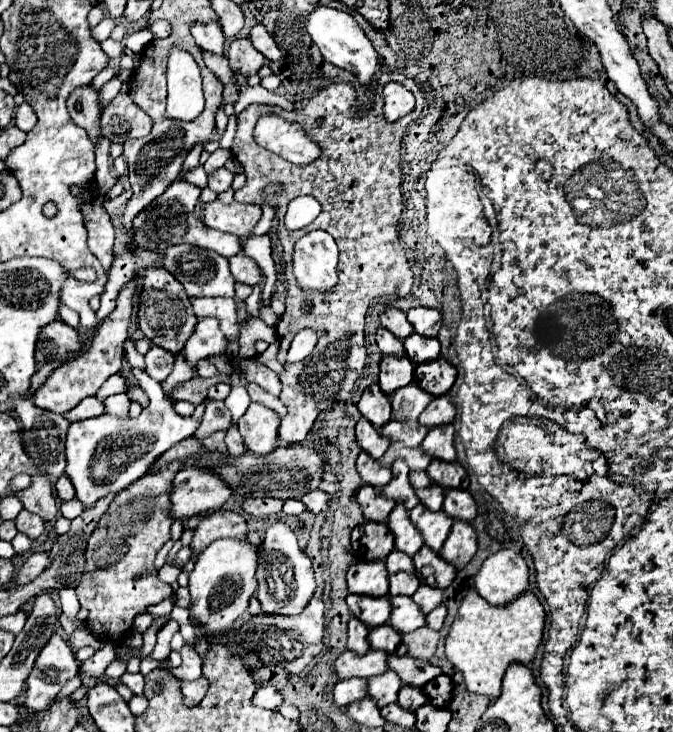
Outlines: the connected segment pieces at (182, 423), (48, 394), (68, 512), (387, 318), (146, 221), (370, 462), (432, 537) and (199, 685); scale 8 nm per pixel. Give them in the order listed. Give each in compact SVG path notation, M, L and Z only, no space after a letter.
M130 367L130 370L149 396L149 406L143 408L137 418L115 418L103 414L97 418L73 422L69 426L65 474L73 482L77 500L83 504L83 508L93 508L99 498L125 490L131 482L141 478L169 448L185 438L191 438L201 424L201 420L191 416L179 416L173 408L173 400L163 394L163 388L157 380L139 368Z
M133 276L119 292L117 296L117 308L97 326L95 336L91 346L85 350L85 354L81 358L75 358L73 362L63 364L61 368L57 368L47 382L35 392L33 396L33 404L41 410L49 410L55 414L65 414L71 408L75 408L83 398L87 396L95 396L97 390L103 386L103 382L117 374L121 370L121 362L123 362L123 342L127 340L127 326L129 326L129 318L131 318L131 310L133 310L133 294L139 288L137 282L139 276Z
M73 498L71 502L63 502L59 510L61 510L61 516L65 516L67 520L73 520L73 518L77 518L77 516L83 512L81 504L79 504L79 502L75 502L75 498Z
M387 306L383 312L381 312L381 324L391 330L397 338L407 338L411 332L413 332L413 324L407 320L407 314L399 308L393 308L393 306Z
M185 180L173 182L157 198L157 204L153 202L151 206L147 206L147 210L143 210L143 214L139 214L139 218L135 218L133 226L135 226L137 250L155 252L155 250L165 250L167 246L173 246L173 244L191 244L191 246L215 250L217 254L221 254L225 258L231 258L231 256L243 252L243 240L239 236L223 234L223 232L211 230L203 224L203 204L199 200L199 194L201 194L201 188L197 188L195 184L189 184Z
M367 452L359 454L359 458L357 458L357 470L359 470L363 482L367 482L367 484L371 484L375 488L383 488L393 478L391 468L381 466L379 460L369 458Z
M417 504L409 514L411 514L411 520L415 522L415 526L419 528L419 532L423 534L425 544L431 550L439 552L451 530L451 524L453 524L451 516L447 516L443 510L431 512L423 504Z
M201 676L194 682L183 681L183 695L187 697L187 706L199 704L203 700L207 688L209 688L209 682L205 676Z

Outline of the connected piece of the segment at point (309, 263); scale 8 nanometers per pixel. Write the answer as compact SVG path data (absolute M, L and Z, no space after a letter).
M315 230L295 244L293 274L307 290L327 292L337 282L337 244L331 234Z

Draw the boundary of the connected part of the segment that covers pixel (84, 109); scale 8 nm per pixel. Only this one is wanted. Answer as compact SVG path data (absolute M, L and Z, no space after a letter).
M91 86L79 88L67 100L67 108L69 108L73 122L77 126L85 128L87 134L89 134L89 140L93 144L97 144L101 140L99 120L101 120L101 112L103 112L103 108L99 104L99 92Z

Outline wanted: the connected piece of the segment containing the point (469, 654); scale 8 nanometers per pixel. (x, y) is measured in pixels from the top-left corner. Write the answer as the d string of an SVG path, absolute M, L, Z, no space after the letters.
M473 590L467 594L467 598L463 598L457 620L453 622L445 640L445 654L463 672L469 692L495 700L501 694L501 680L505 670L513 662L531 664L535 660L537 648L543 642L543 628L545 612L533 592L523 594L523 598L511 606L497 608L489 606L489 602L483 602L483 598L479 598L479 594Z

